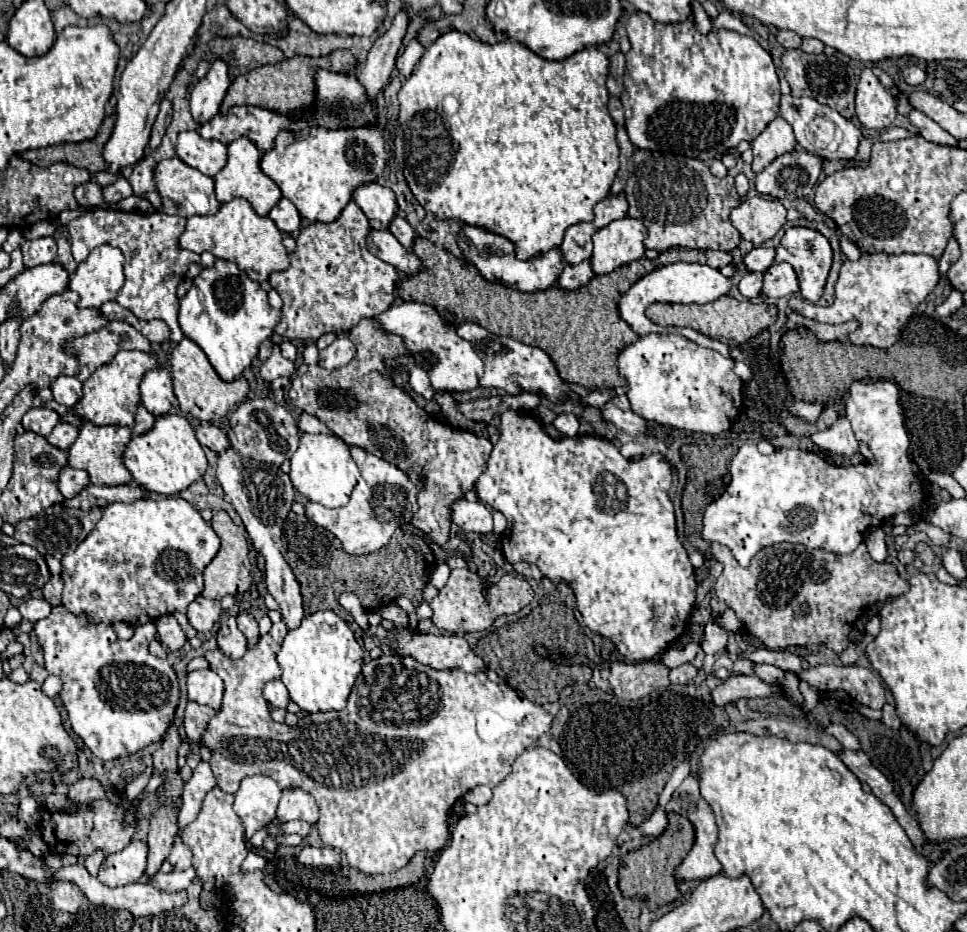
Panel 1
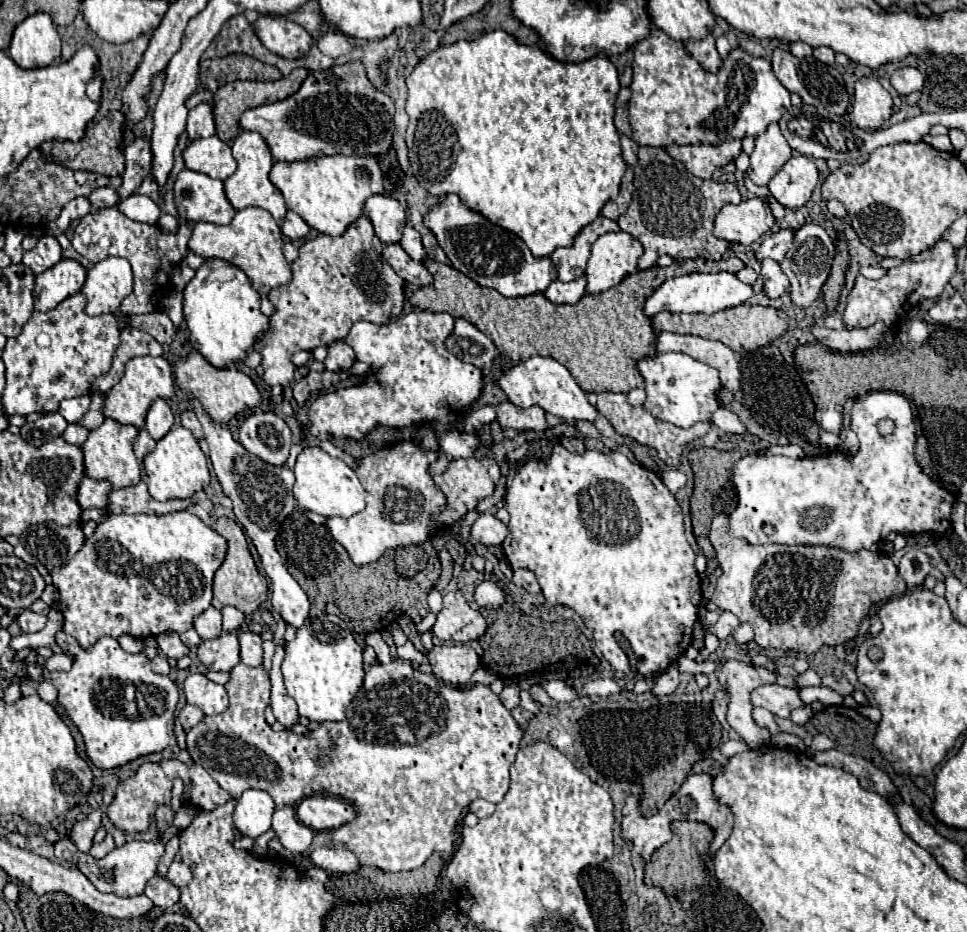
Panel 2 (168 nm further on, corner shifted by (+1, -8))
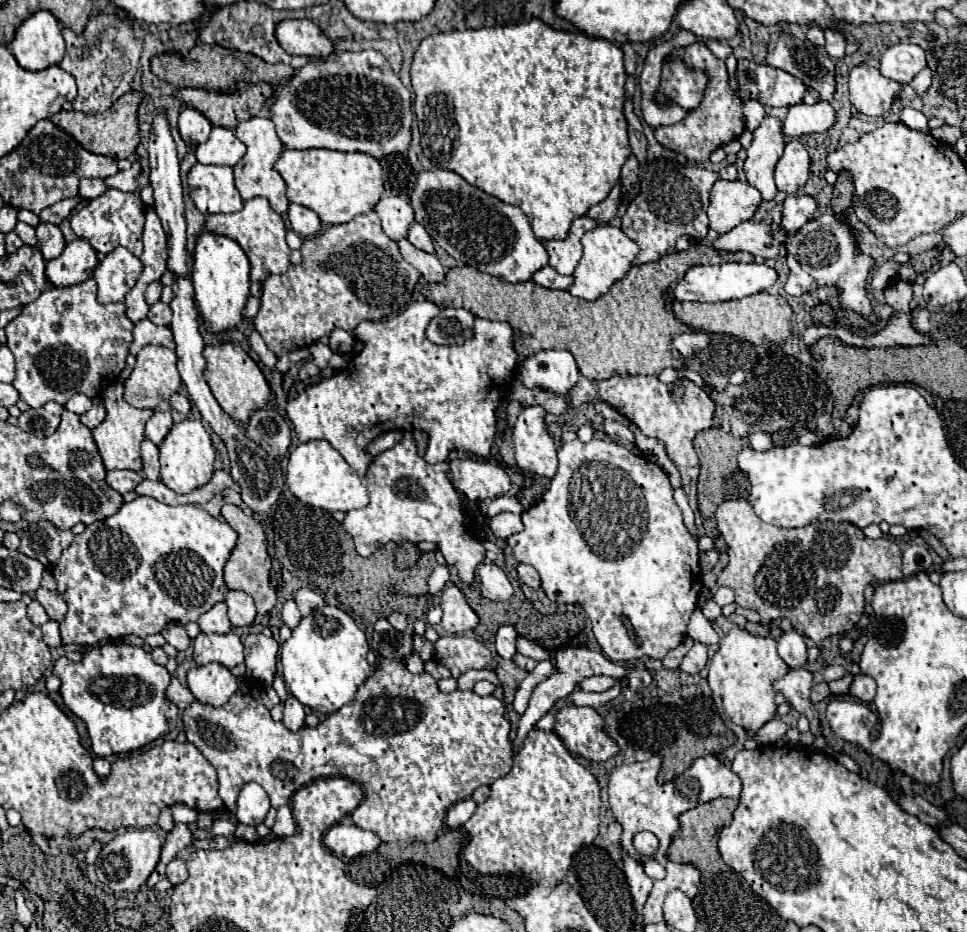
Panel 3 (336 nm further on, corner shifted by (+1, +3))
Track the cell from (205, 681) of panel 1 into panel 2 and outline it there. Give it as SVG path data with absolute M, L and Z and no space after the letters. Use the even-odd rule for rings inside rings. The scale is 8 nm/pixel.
M195 672L185 680L185 698L187 704L193 704L203 710L203 714L221 714L227 710L229 700L223 686L211 682L205 674Z

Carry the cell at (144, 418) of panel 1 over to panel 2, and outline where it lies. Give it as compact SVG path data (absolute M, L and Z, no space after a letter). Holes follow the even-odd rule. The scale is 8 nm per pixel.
M141 430L139 436L137 436L137 440L135 440L135 456L137 456L137 460L143 462L143 458L149 452L153 452L153 448L155 448L155 440L147 434L147 430Z

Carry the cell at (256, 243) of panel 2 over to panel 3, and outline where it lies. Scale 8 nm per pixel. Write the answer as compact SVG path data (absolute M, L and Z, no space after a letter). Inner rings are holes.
M255 197L245 201L243 209L237 213L229 213L229 215L207 215L205 217L205 231L215 233L215 235L225 235L235 239L241 249L245 251L245 255L251 261L251 281L259 281L263 283L269 275L277 275L277 273L285 273L289 267L289 247L285 243L285 223L281 219L281 215L277 215L269 201L265 201L265 197Z

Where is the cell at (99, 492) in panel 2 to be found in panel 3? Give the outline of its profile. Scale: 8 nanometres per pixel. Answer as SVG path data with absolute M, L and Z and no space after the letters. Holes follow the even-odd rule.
M107 471L105 481L111 489L115 489L117 493L127 493L133 489L133 485L137 485L137 481L141 481L143 475L135 473L135 471Z

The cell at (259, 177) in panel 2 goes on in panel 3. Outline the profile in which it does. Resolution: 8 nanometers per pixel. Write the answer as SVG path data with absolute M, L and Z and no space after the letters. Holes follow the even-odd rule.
M251 117L243 123L237 125L235 129L235 135L239 141L243 141L247 145L247 153L241 157L241 161L233 167L233 173L235 173L235 187L237 191L241 193L241 197L247 201L247 199L253 199L253 197L265 197L269 199L271 207L275 213L283 215L289 207L289 201L287 201L287 195L285 195L285 181L283 177L273 169L275 161L279 159L281 151L283 151L283 145L275 133L275 125L269 117Z

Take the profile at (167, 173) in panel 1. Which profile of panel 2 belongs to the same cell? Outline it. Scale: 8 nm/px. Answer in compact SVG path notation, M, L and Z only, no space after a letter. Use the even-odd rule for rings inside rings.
M187 168L181 170L175 180L173 192L179 216L191 224L229 224L237 212L225 196L223 182L201 172Z

